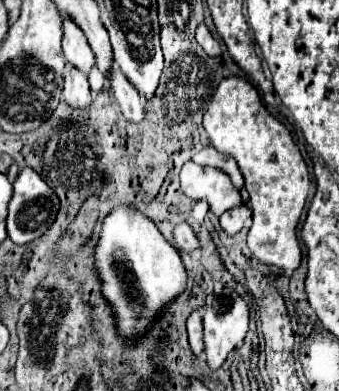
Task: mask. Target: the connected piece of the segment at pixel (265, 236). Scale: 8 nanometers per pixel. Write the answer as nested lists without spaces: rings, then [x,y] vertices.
[[[227,77],[219,83],[203,115],[203,127],[211,145],[219,153],[231,155],[245,177],[245,189],[251,195],[249,203],[253,207],[253,225],[247,235],[251,253],[265,265],[297,269],[301,263],[301,245],[295,229],[309,195],[311,175],[290,131],[265,109],[257,89],[243,77]]]

